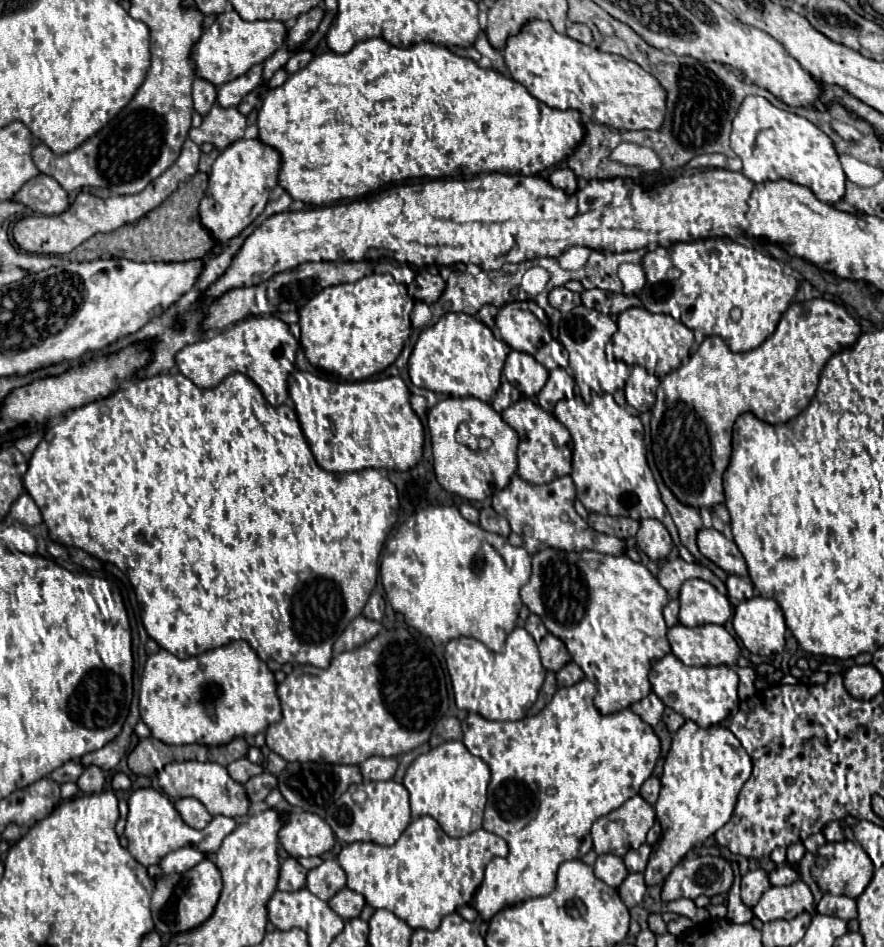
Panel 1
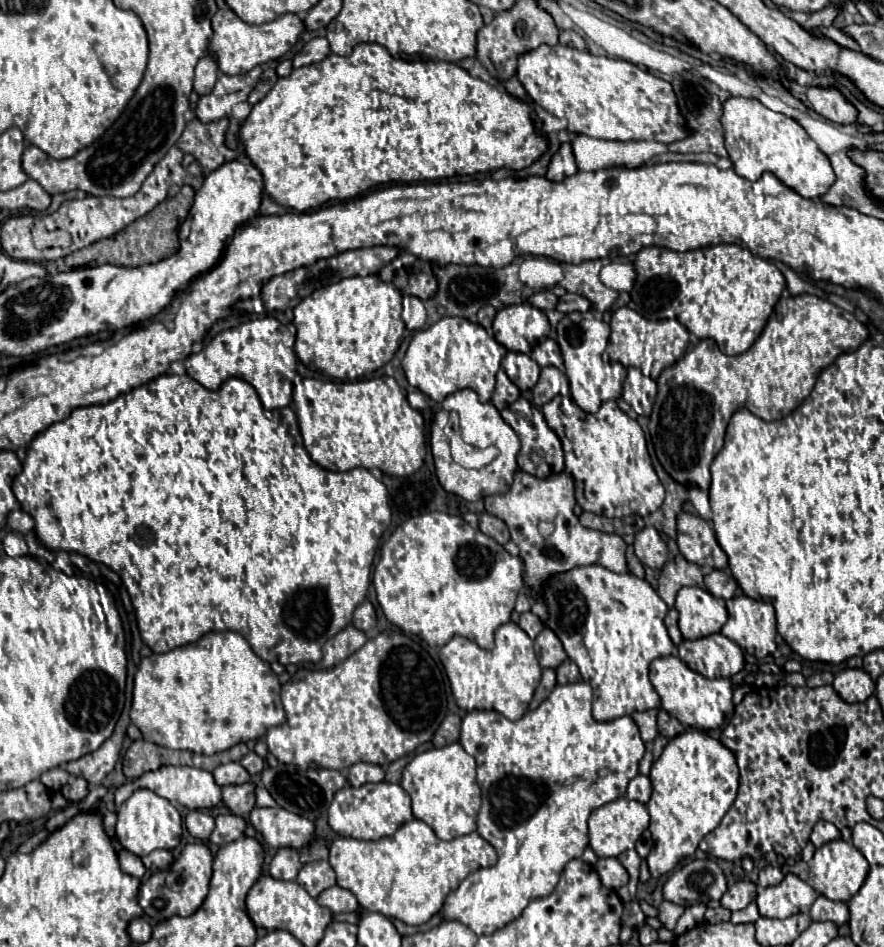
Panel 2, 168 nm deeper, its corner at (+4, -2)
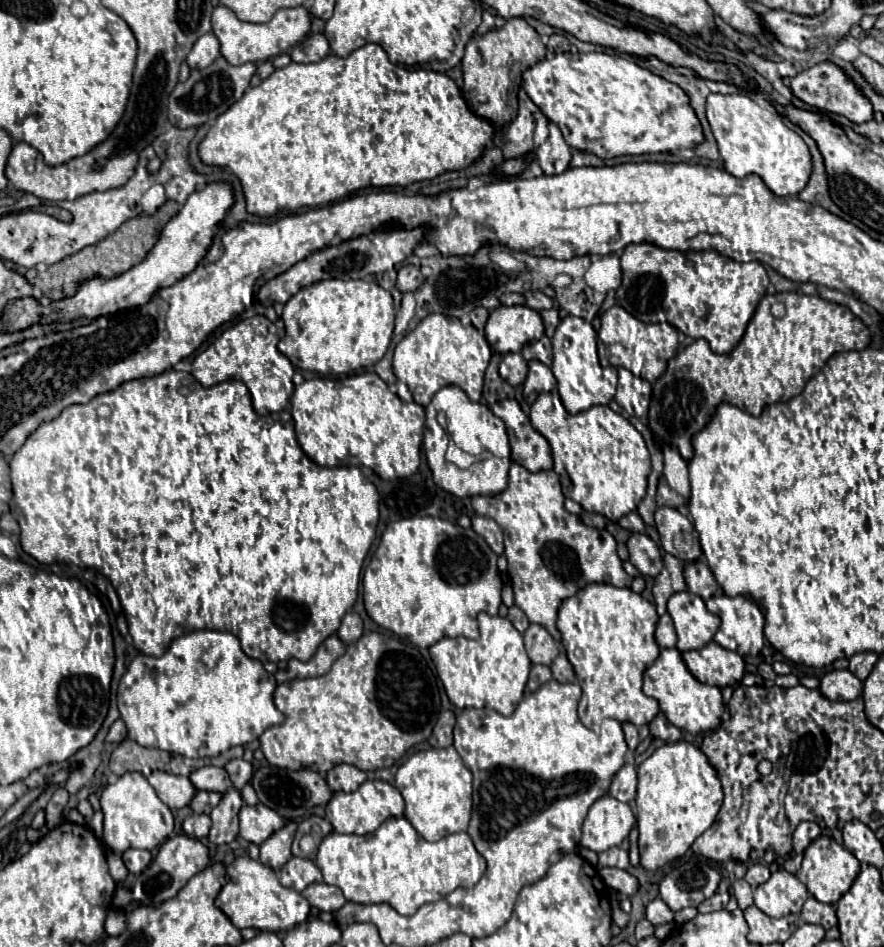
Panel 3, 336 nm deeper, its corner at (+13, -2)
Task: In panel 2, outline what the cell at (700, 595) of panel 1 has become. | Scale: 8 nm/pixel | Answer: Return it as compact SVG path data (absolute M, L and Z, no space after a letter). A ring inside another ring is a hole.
M682 587L676 595L676 609L680 613L678 627L684 639L718 633L728 619L724 601L700 587Z

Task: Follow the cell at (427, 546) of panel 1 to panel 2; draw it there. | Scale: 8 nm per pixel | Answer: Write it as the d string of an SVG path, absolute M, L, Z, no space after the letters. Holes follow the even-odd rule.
M424 513L402 523L380 549L378 565L372 577L378 603L390 623L404 633L418 635L428 645L446 645L454 635L474 641L478 647L492 651L494 633L510 621L516 597L524 587L524 561L512 557L500 543L472 529L462 517L448 513Z

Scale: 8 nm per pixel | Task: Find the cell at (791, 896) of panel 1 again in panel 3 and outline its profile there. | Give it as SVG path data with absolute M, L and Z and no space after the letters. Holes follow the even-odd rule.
M775 871L767 883L753 891L755 905L769 917L785 917L789 913L801 913L803 903L809 897L807 887L787 871Z

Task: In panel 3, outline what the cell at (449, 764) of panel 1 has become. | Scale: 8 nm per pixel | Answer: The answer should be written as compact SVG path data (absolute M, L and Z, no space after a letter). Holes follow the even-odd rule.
M455 747L427 749L411 755L395 775L395 787L405 799L405 817L427 841L439 841L451 833L467 831L471 817L471 771L463 765Z

